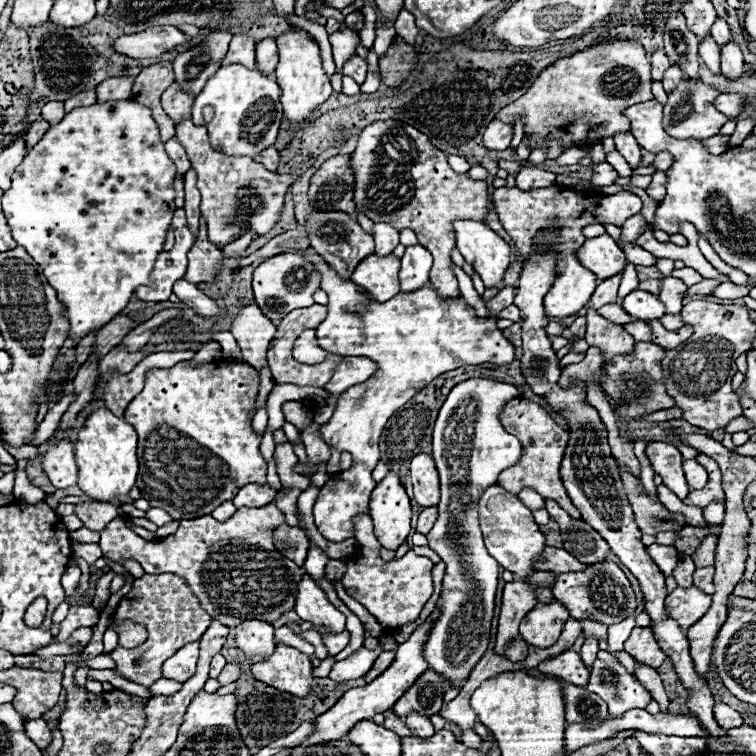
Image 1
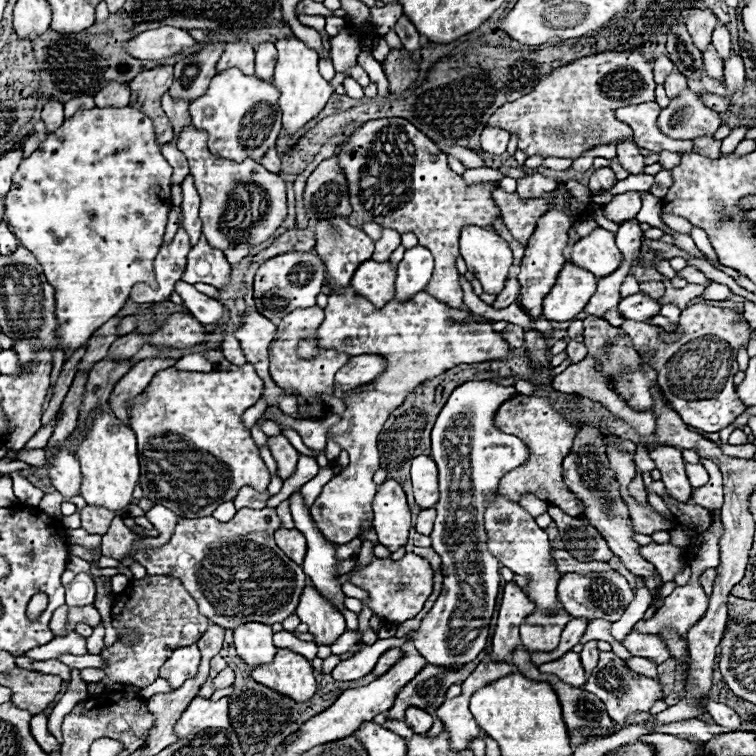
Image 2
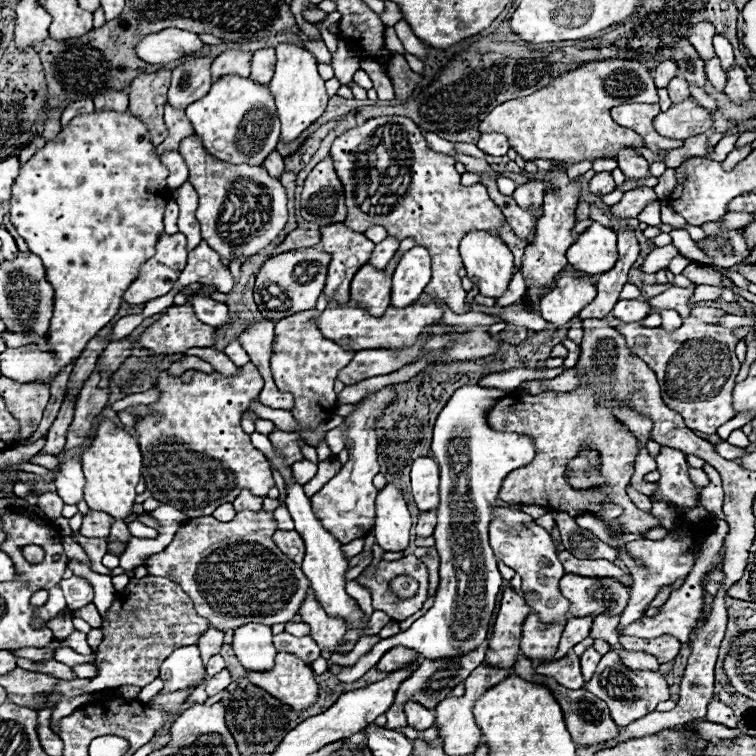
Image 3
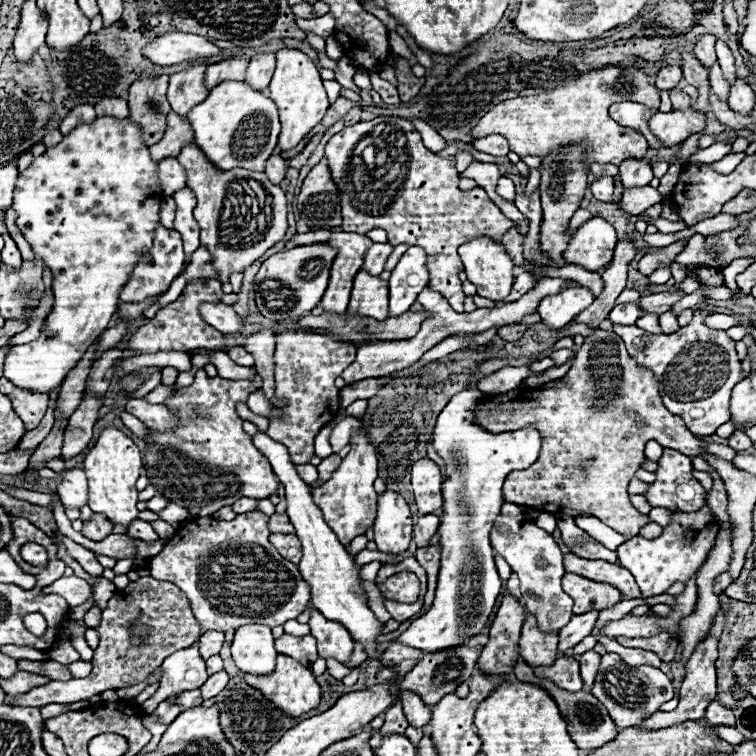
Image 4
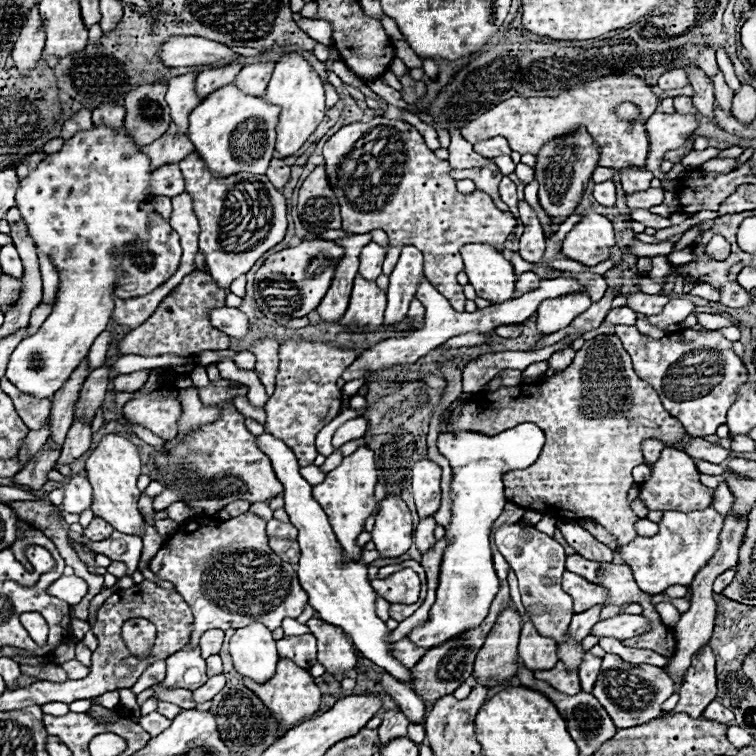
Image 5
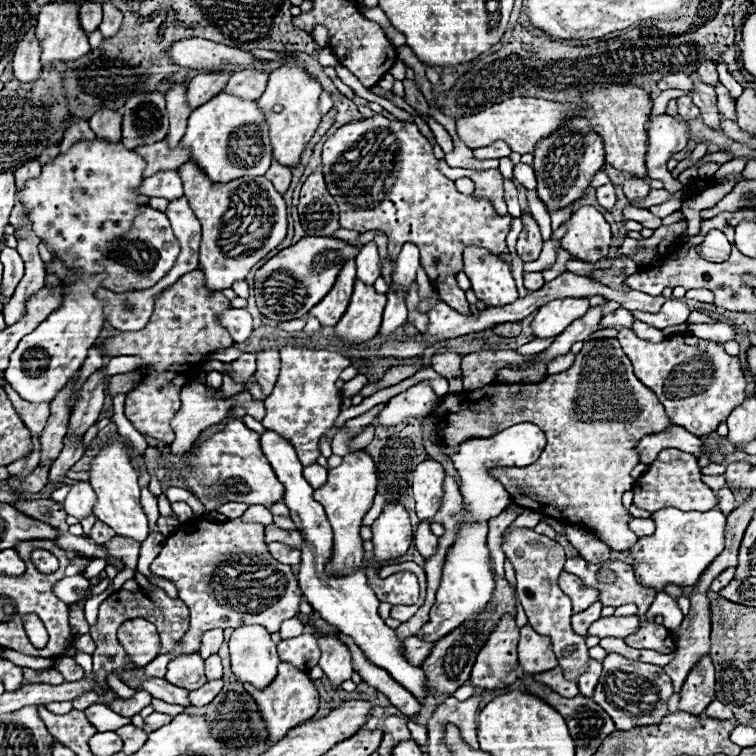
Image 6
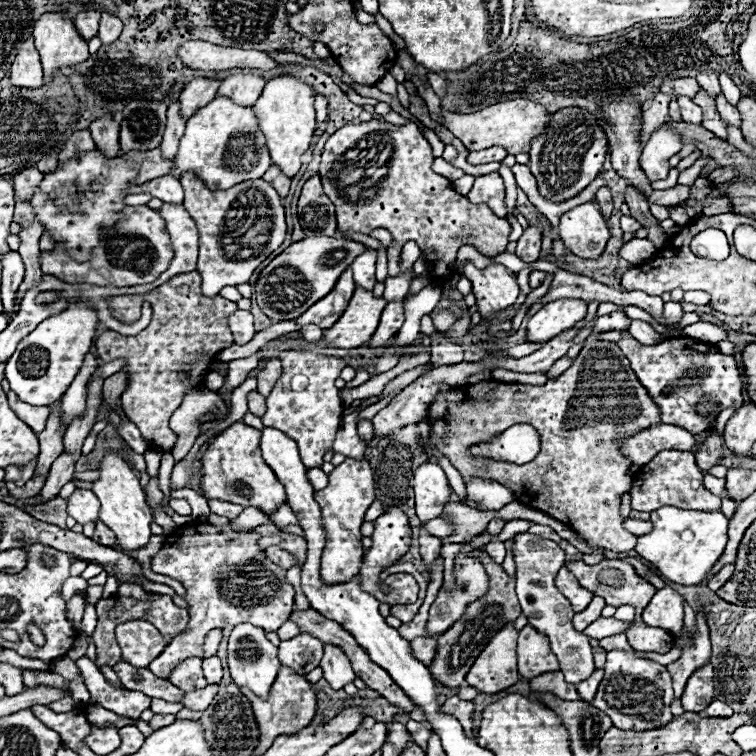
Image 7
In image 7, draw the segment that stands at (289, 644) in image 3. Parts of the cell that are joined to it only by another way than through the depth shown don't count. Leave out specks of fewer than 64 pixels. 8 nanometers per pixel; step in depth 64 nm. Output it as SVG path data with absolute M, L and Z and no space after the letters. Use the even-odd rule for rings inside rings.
M298 634L292 640L282 640L278 658L284 666L294 668L298 674L308 674L320 664L322 642L310 634Z

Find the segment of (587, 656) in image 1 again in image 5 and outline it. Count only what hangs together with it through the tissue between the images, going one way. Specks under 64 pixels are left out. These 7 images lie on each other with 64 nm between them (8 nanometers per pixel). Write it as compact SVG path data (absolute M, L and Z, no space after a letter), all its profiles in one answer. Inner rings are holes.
M590 652L584 654L584 660L582 660L580 668L578 668L580 684L582 684L582 690L584 692L590 692L592 690L592 686L596 682L596 676L600 674L600 662L602 662L602 658L598 658L598 656L590 654Z

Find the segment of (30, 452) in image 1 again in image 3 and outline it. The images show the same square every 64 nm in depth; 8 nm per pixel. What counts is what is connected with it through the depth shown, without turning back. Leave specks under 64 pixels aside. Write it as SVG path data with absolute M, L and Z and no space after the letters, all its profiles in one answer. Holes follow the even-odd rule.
M38 453L29 462L41 465L49 470L57 470L59 461L56 456Z

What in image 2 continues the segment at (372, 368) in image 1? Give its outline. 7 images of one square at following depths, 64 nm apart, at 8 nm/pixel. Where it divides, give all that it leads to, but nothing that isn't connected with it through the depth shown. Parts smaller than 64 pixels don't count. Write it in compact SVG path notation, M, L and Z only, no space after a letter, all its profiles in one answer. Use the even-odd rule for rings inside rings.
M376 354L352 356L348 364L336 372L334 386L340 388L342 392L348 392L360 384L368 384L372 378L384 372L384 368L386 368L386 360Z

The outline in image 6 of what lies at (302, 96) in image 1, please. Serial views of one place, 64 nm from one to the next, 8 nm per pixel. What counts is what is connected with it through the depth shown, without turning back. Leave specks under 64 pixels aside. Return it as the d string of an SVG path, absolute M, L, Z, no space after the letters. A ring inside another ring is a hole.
M286 62L270 74L268 86L258 102L260 102L260 106L264 106L264 110L270 110L276 104L282 106L280 112L266 112L266 122L270 126L274 158L280 164L284 164L288 168L298 164L302 150L306 148L308 140L314 136L318 124L322 122L322 114L318 108L320 94L322 94L322 84L316 78L312 78L304 70L304 66L298 62Z

